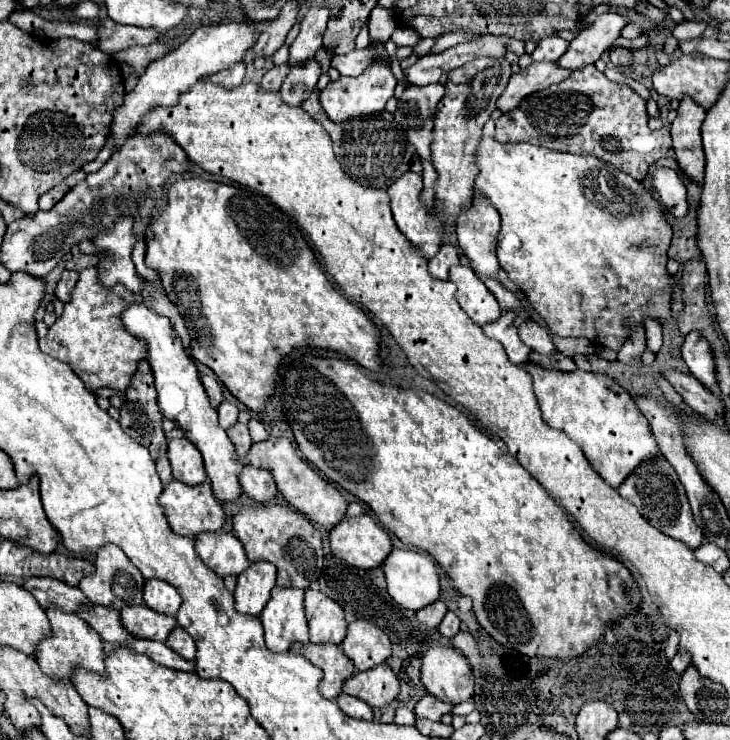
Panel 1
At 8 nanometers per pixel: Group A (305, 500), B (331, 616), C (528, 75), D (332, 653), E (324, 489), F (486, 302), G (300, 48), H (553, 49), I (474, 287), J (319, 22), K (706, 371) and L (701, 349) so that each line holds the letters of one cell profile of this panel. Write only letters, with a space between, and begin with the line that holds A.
A E
B
C
D
F I
G J
H
K L

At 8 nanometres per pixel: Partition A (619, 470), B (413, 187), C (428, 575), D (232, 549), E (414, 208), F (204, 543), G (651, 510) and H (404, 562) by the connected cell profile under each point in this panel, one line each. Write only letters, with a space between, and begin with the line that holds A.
A
B E
C H
D F
G

